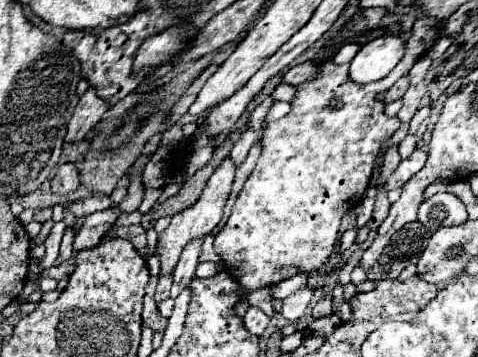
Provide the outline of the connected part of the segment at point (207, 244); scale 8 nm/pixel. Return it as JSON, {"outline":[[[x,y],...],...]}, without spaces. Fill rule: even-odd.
{"outline":[[[213,232],[205,236],[203,248],[201,248],[201,256],[199,256],[199,262],[207,262],[207,260],[211,260],[211,262],[221,262],[221,258],[217,256],[217,252],[213,250],[213,238],[215,238]]]}

